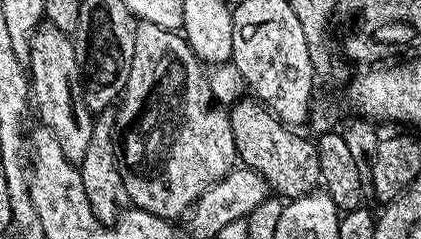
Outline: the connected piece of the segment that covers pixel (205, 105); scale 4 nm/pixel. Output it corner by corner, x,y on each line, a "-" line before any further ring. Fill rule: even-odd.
148,22
136,25
127,86
115,110
115,151
131,206
168,220
182,219
196,200
236,165
230,113
216,102
210,91
208,75
182,33

